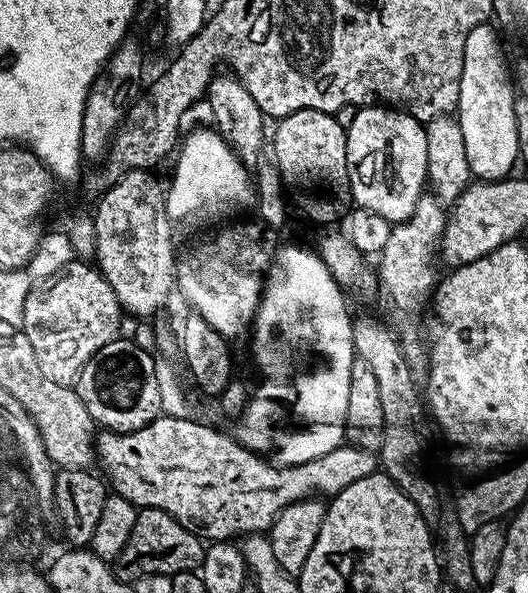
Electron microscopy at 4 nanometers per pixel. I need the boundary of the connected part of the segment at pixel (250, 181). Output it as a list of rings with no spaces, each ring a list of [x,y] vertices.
[[[207,128],[194,129],[192,131],[194,134],[187,135],[188,133],[186,133],[175,154],[177,163],[173,166],[173,179],[170,180],[169,186],[167,182],[167,189],[163,194],[165,211],[169,221],[174,224],[180,224],[180,222],[209,222],[212,218],[225,218],[228,214],[235,213],[236,210],[245,210],[249,205],[252,207],[255,202],[255,182],[245,163],[222,140],[216,129],[203,129]]]

